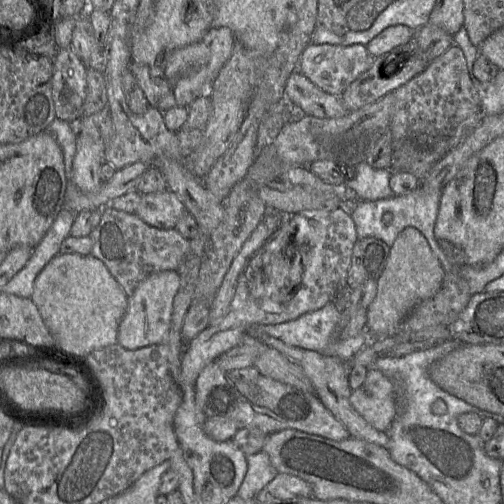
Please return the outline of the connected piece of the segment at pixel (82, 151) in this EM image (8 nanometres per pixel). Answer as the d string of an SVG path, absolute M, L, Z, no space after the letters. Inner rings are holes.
M79 133L76 137L76 153L72 163L71 182L83 192L95 192L102 186L100 177L101 166L105 163L106 144L101 137L94 138L86 133Z

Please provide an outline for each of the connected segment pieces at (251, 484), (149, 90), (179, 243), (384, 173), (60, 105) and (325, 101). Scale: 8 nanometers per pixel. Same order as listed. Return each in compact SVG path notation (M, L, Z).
M263 451L246 456L247 472L237 495L242 499L252 499L277 475L269 456Z
M130 63L129 68L143 90L149 107L157 108L159 101L172 90L161 63L155 65Z
M107 205L102 208L99 224L91 238L91 254L101 260L120 284L128 298L137 285L155 272L178 270L190 243L175 228L160 229L141 220L135 213L127 213Z
M365 159L352 166L346 185L358 200L378 200L396 195L390 187L392 169L376 169Z
M70 46L60 50L53 62L51 84L56 119L75 123L81 118L86 98L88 68Z
M299 71L290 74L284 93L285 101L292 103L306 115L335 118L350 112L340 96L324 92Z

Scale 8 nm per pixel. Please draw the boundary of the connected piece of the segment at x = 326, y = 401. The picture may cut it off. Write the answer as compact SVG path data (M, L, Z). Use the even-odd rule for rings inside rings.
M248 329L248 333L275 348L303 369L314 386L315 394L333 416L343 424L351 437L388 448L390 441L388 433L372 427L350 404L349 398L352 390L348 382L348 362L333 355L320 354L312 350L287 345L282 340L259 332L257 329Z

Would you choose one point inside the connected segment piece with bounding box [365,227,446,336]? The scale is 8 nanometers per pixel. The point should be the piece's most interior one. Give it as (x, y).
(413, 273)

